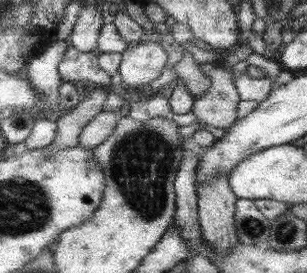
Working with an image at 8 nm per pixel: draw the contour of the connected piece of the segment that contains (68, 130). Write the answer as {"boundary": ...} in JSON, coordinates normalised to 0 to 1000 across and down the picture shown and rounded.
{"boundary":[[[352,330],[303,333],[287,363],[270,366],[251,396],[186,432],[195,462],[192,502],[173,531],[147,542],[147,564],[166,571],[186,542],[231,542],[264,527],[264,491],[277,465],[309,436],[355,370]]]}

